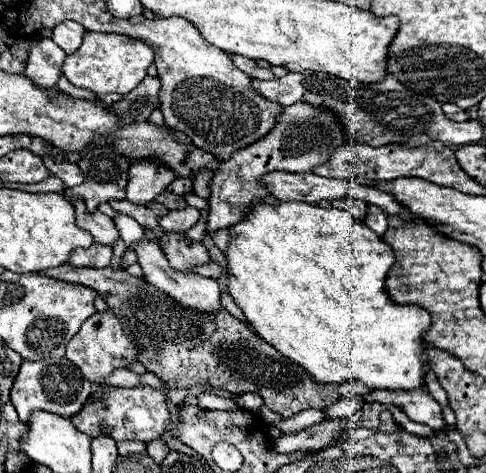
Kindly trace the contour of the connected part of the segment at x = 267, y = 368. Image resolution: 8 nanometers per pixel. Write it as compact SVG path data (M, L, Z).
M70 264L48 268L40 272L54 280L82 284L96 290L118 316L126 336L140 348L138 362L152 374L164 380L170 388L220 388L228 392L256 392L264 404L282 414L294 416L312 406L328 408L340 398L364 396L370 392L362 382L350 380L344 384L318 384L302 366L284 358L276 348L258 338L246 322L234 318L224 308L214 314L184 308L144 278L130 276L126 270L116 268L76 268Z

